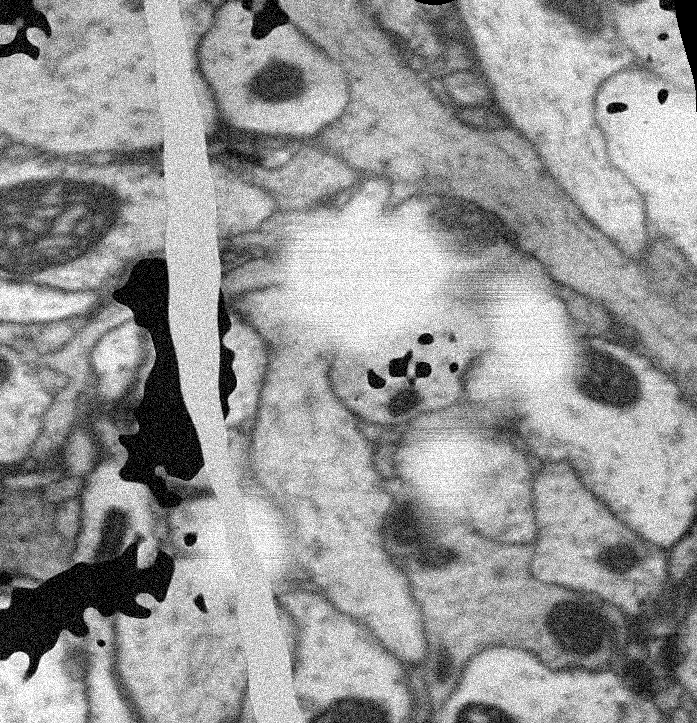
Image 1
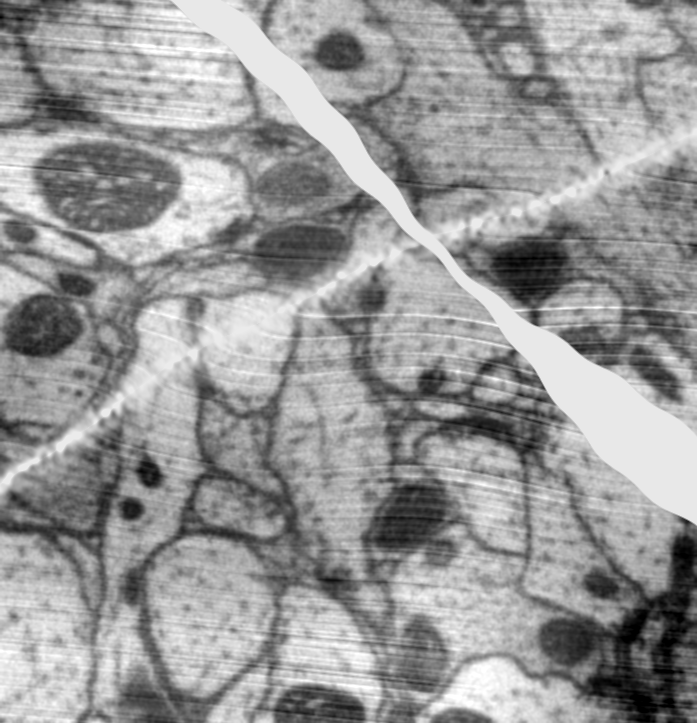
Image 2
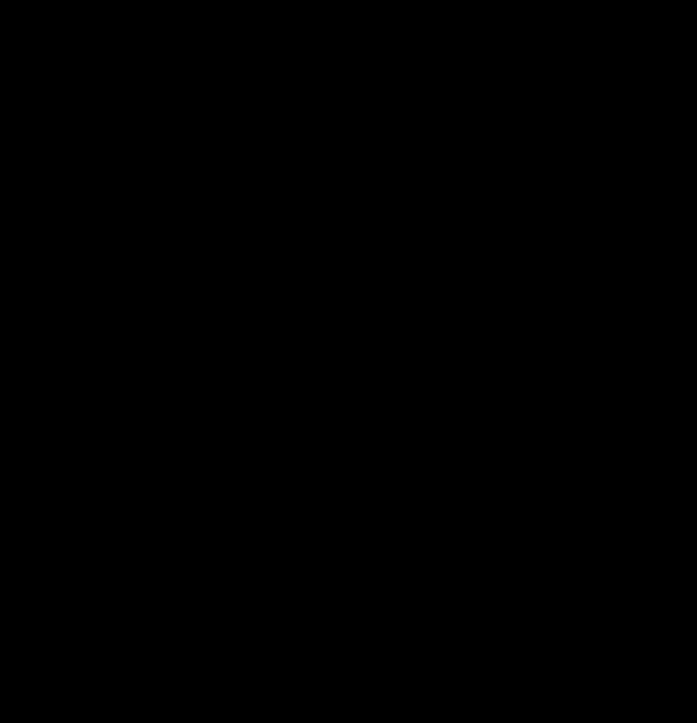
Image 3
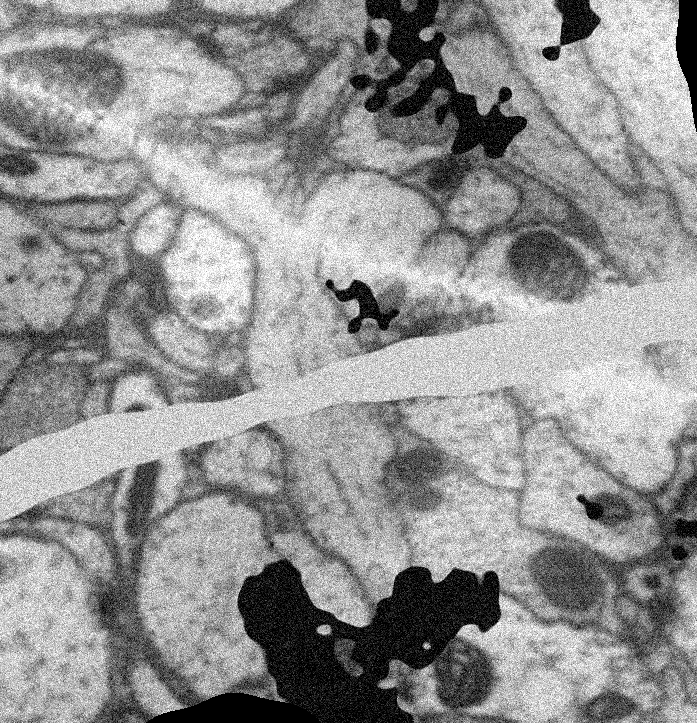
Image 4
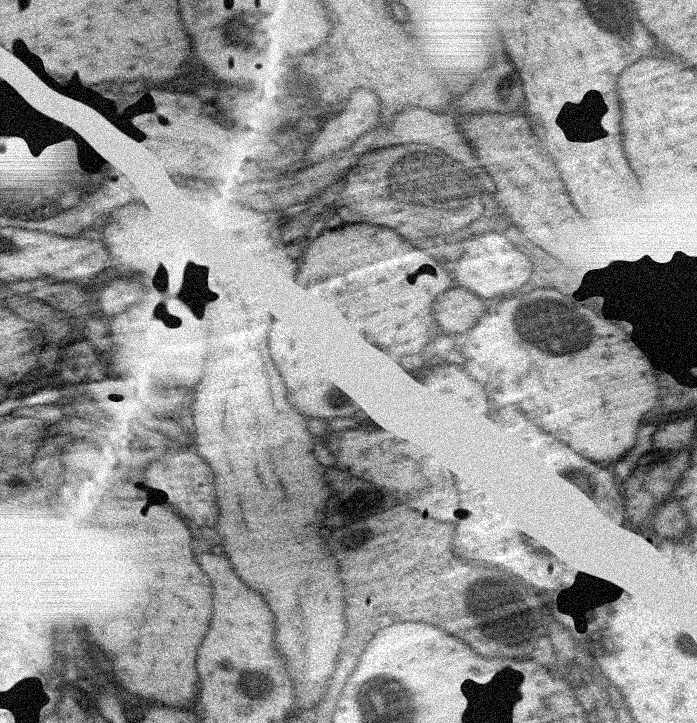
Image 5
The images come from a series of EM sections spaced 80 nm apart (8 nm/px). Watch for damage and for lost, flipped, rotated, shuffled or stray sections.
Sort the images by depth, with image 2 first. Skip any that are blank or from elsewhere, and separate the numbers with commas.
2, 1, 4, 5

